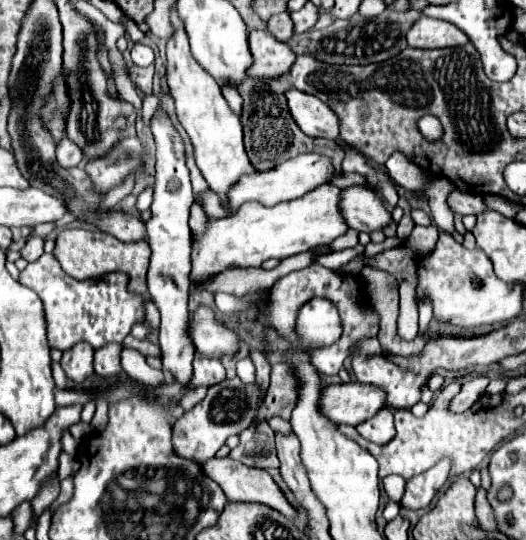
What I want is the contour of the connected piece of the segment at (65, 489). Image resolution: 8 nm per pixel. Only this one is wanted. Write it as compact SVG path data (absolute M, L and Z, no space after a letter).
M69 476L60 482L60 493L58 498L49 506L52 514L56 511L58 506L67 503L72 497L74 492L73 476Z

